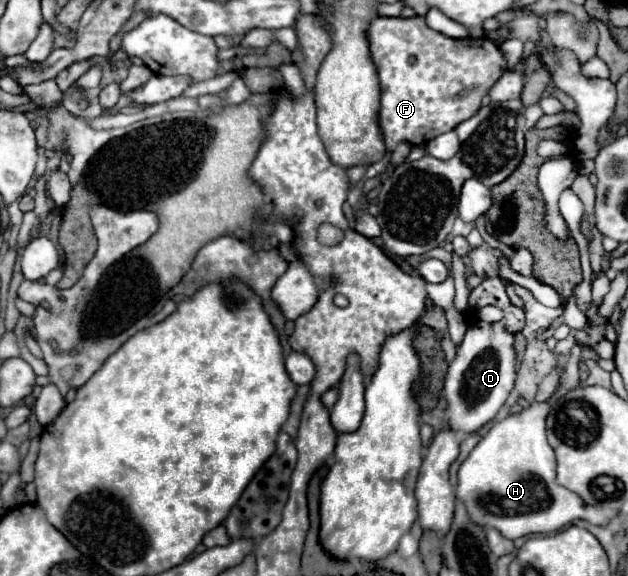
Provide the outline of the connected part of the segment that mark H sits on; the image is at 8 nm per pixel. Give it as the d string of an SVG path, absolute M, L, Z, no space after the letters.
M575 342L571 353L572 364L565 366L560 387L552 398L547 402L533 402L531 406L523 408L521 412L511 414L501 422L495 422L491 426L491 430L471 450L467 460L461 464L455 496L463 502L467 514L471 514L471 520L479 522L479 526L491 526L491 528L499 530L499 534L503 534L505 538L515 540L515 538L521 538L521 536L527 536L527 534L559 532L559 530L571 526L573 520L587 520L587 522L597 524L597 526L609 524L609 516L599 512L595 506L589 506L575 492L571 492L571 490L567 490L567 488L563 488L555 482L555 452L549 446L547 436L545 436L547 414L560 398L569 391L576 389L580 384L579 362L581 354L582 347L578 342Z

